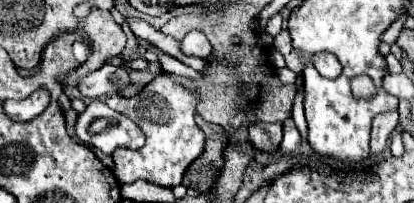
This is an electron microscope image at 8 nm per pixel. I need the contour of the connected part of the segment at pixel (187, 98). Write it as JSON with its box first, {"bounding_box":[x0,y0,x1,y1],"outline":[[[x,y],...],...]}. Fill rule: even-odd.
{"bounding_box":[105,75,205,187],"outline":[[[157,75],[135,97],[125,99],[121,95],[111,95],[105,99],[105,103],[123,115],[129,115],[129,119],[133,119],[147,137],[145,147],[137,151],[117,149],[113,153],[117,181],[121,185],[133,183],[137,179],[143,179],[143,181],[149,181],[161,187],[179,185],[185,169],[201,155],[201,149],[205,145],[205,135],[195,125],[197,97],[191,91],[181,89],[181,85],[177,85],[171,79],[171,75]]]}

